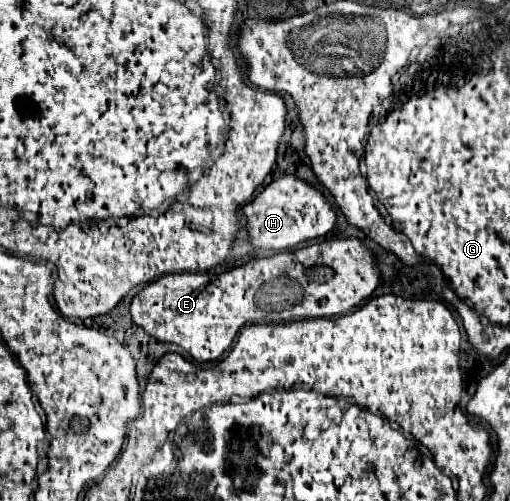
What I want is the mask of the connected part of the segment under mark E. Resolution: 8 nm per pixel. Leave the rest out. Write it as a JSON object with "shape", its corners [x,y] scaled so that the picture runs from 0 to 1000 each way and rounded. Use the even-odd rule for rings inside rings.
{"shape":[[[657,477],[633,481],[586,501],[543,505],[535,513],[500,517],[453,541],[425,549],[406,573],[398,573],[398,553],[382,549],[324,549],[300,565],[292,565],[276,585],[269,585],[257,601],[257,629],[265,649],[280,653],[296,673],[324,685],[343,685],[359,693],[382,721],[406,725],[429,717],[461,677],[461,665],[488,645],[551,645],[551,641],[586,641],[586,637],[618,637],[618,633],[661,633],[684,625],[684,617],[700,613],[716,601],[731,577],[743,569],[743,529],[724,497],[712,493],[700,477]],[[527,593],[516,621],[500,609],[500,597]]]}

